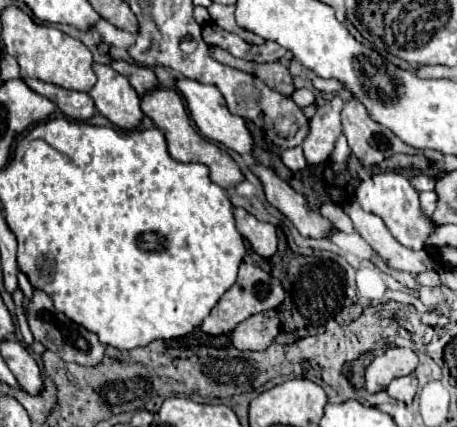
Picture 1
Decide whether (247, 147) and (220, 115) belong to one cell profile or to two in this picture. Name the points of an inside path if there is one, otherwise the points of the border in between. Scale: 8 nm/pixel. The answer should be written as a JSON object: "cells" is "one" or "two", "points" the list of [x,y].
{"cells":"one","points":[[228,137]]}

